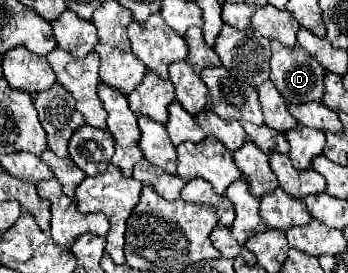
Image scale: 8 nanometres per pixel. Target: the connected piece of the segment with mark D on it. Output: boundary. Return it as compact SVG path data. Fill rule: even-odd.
M271 40L271 82L277 86L281 96L287 102L319 102L323 96L323 66L303 48L283 46L277 40Z

